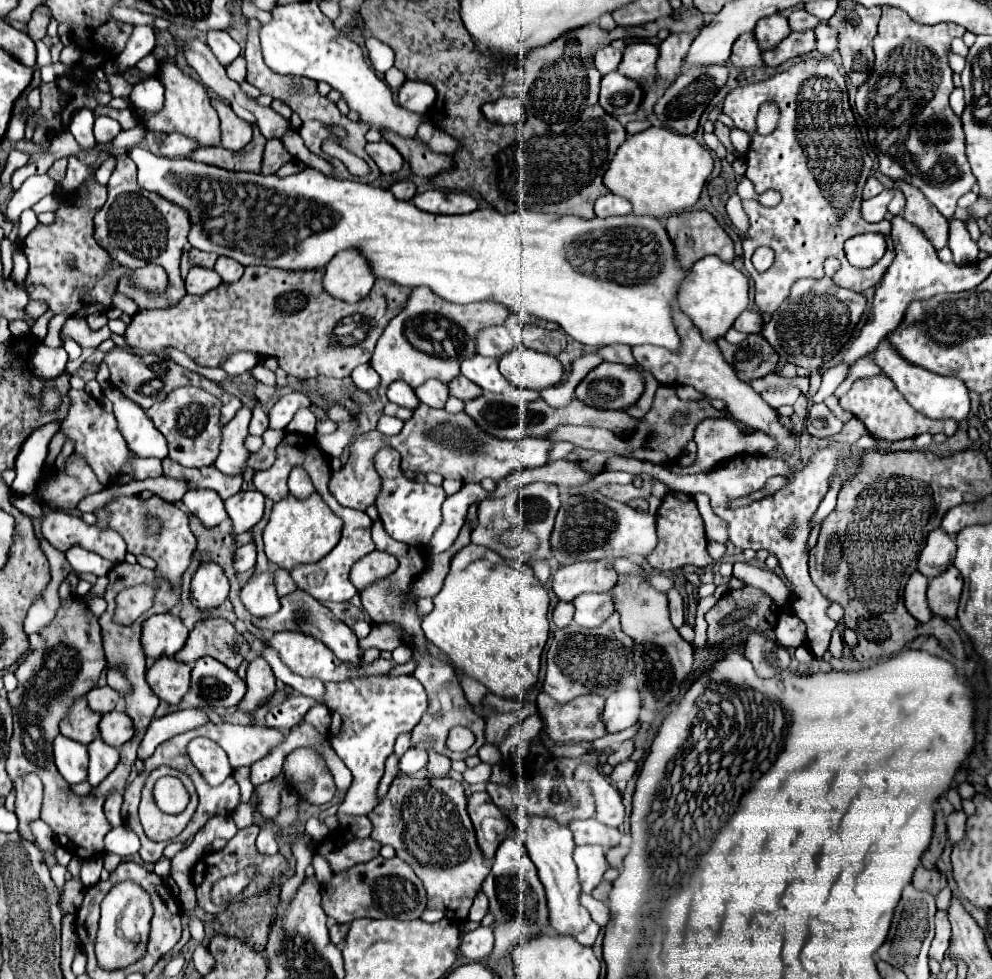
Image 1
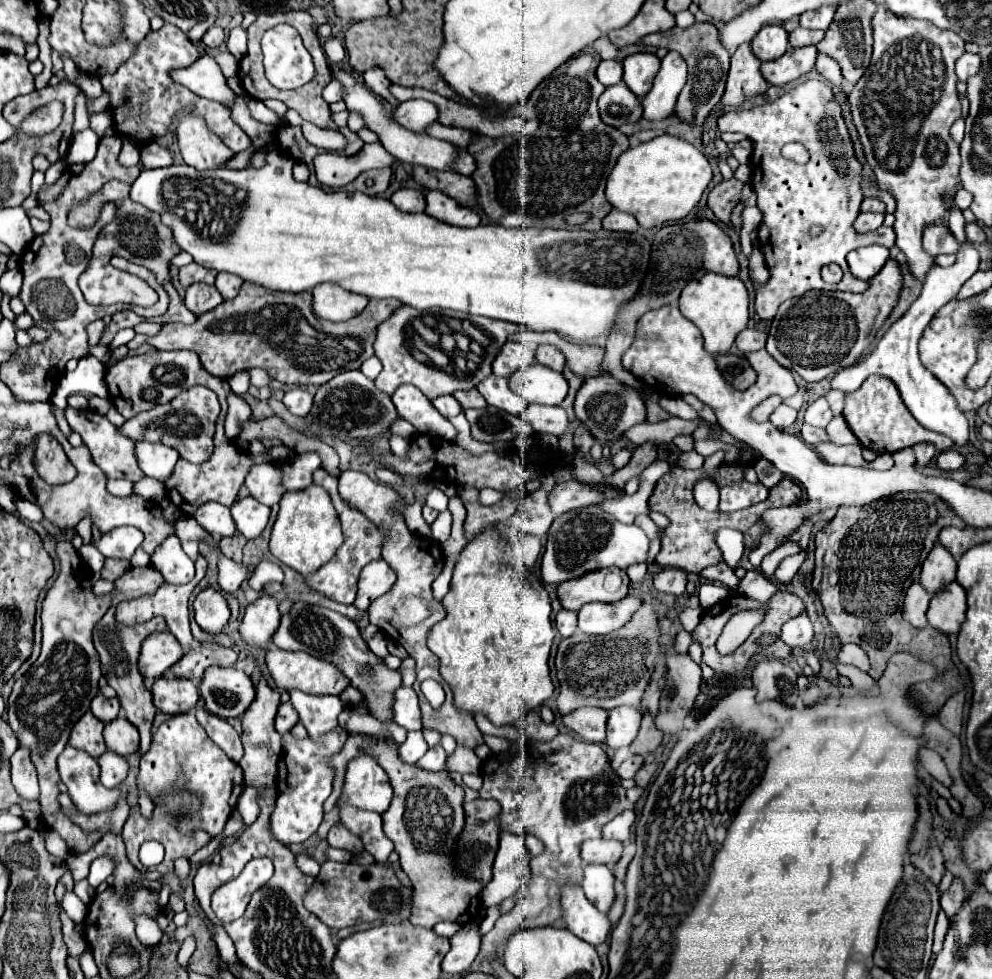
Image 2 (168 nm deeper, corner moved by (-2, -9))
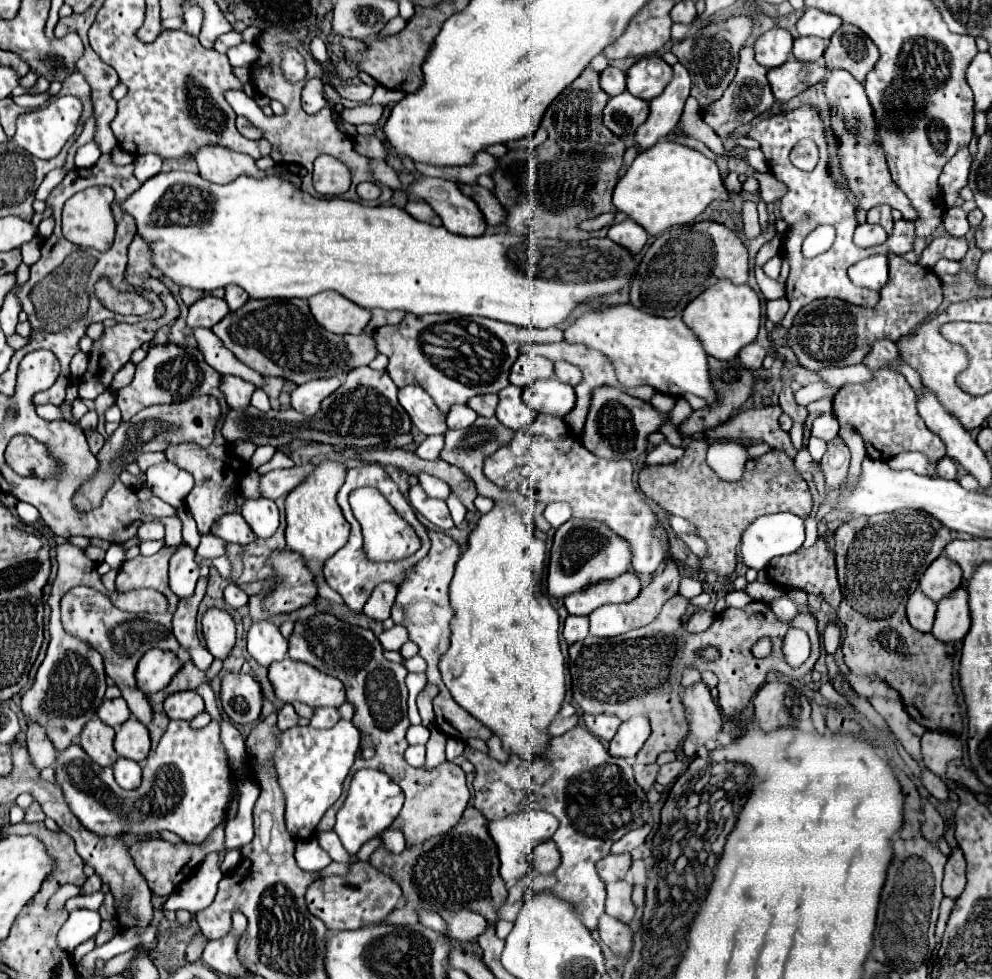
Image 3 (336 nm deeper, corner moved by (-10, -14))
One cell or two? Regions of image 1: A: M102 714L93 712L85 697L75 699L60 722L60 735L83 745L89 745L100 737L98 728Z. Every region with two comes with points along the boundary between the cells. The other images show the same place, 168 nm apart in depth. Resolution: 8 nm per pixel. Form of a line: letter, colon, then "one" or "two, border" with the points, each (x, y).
A: one

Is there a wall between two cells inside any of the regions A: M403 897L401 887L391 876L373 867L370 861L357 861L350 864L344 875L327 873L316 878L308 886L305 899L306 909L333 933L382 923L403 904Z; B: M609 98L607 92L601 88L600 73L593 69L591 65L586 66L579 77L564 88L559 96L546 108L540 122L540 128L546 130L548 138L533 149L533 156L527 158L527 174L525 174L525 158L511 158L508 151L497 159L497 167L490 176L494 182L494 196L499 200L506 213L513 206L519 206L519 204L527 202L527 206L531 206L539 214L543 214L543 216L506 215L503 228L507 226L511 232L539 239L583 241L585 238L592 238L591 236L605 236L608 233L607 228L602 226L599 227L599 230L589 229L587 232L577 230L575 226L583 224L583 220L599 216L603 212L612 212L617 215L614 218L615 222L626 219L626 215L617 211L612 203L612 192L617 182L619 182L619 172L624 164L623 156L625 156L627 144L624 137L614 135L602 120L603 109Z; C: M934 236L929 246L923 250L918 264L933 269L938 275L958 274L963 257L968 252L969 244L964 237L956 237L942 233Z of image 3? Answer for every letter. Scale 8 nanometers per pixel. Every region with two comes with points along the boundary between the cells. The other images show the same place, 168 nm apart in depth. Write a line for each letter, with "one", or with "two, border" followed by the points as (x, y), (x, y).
A: one
B: one
C: two, border (959, 261), (941, 258), (933, 268)

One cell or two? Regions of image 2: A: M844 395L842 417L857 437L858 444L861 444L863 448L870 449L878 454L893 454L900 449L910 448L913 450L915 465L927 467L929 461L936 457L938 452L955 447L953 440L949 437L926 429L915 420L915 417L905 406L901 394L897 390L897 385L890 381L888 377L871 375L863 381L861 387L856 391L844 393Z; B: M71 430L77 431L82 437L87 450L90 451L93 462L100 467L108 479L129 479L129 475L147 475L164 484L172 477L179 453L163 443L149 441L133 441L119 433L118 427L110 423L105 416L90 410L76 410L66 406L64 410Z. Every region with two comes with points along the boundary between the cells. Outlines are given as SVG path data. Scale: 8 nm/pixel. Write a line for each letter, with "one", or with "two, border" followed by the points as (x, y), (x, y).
A: two, border (909, 447), (918, 442), (928, 442), (935, 447), (937, 452)
B: two, border (136, 442), (134, 444), (136, 460), (138, 467), (143, 472)

